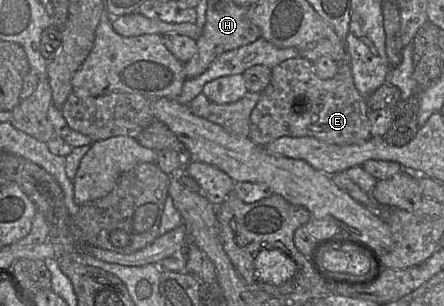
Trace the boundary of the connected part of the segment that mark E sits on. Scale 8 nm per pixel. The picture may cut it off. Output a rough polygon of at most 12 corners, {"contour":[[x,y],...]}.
{"contour":[[302,56],[271,69],[249,138],[372,137],[349,61],[321,79]]}

